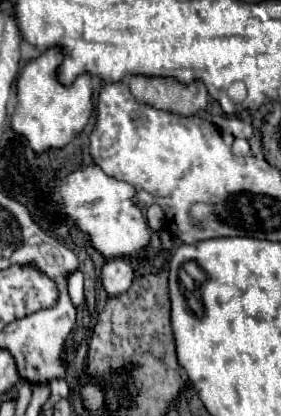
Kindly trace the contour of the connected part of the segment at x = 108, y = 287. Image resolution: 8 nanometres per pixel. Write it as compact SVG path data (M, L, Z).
M105 262L105 266L101 268L101 284L107 296L119 296L121 292L125 292L131 286L133 278L135 274L131 262Z

